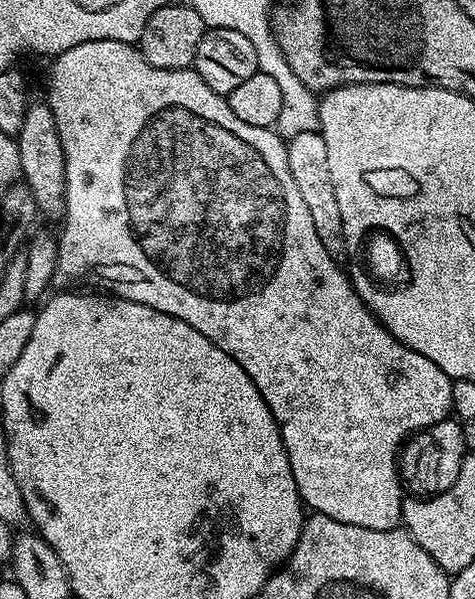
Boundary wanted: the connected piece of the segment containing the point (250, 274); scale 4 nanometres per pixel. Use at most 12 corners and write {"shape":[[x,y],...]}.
{"shape":[[50,68],[58,276],[188,322],[391,532],[454,381],[190,68]]}

